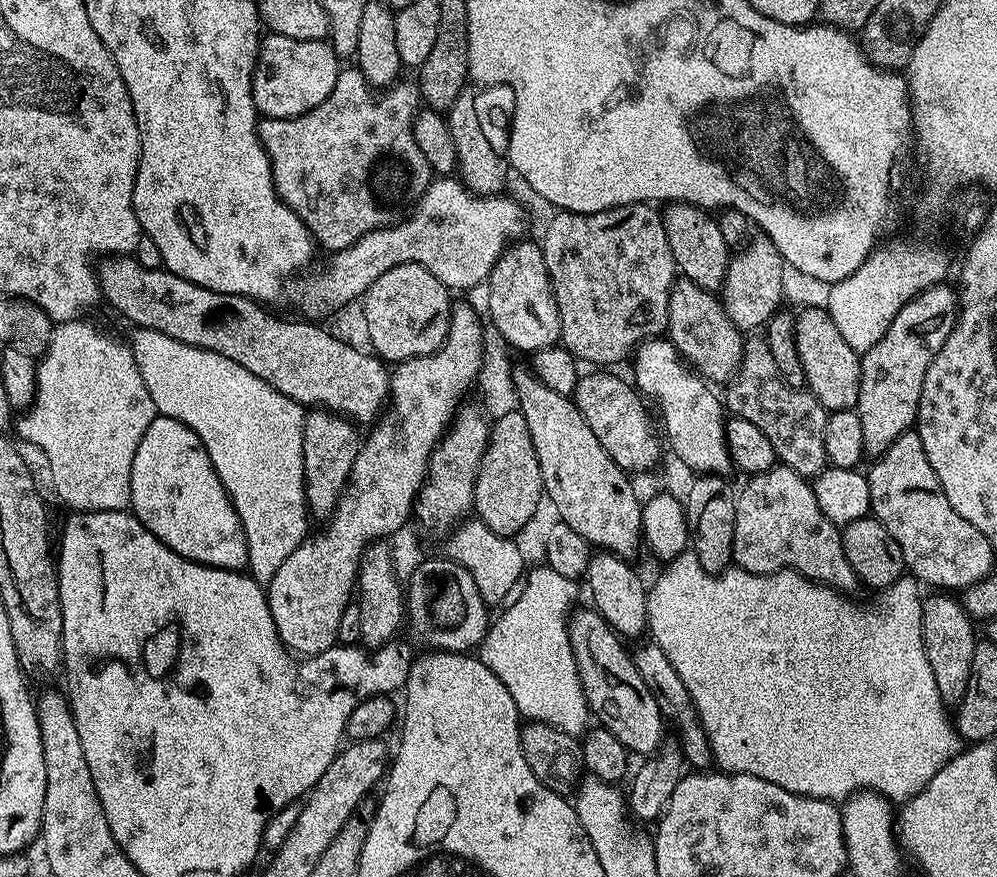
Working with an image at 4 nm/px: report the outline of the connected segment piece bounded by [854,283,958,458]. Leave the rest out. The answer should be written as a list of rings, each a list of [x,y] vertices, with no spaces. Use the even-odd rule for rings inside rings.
[[[947,283],[935,284],[918,294],[890,322],[890,330],[860,358],[860,389],[854,411],[862,422],[862,442],[869,457],[879,458],[896,439],[916,423],[922,382],[930,362],[950,338],[958,315],[958,292]]]

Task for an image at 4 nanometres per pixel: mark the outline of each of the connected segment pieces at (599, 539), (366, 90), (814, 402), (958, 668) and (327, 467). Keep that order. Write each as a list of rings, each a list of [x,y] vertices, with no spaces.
[[[517,367],[513,374],[518,410],[522,418],[526,418],[526,426],[530,426],[547,503],[549,500],[562,523],[582,534],[593,549],[632,558],[642,548],[644,514],[641,497],[636,497],[636,488],[628,481],[631,480],[629,473],[602,450],[602,442],[598,442],[594,430],[586,426],[586,418],[582,418],[575,399],[550,390],[535,372],[524,368]]]
[[[344,66],[341,67],[338,78],[334,82],[334,90],[330,90],[326,102],[314,106],[314,110],[294,118],[278,118],[277,120],[264,118],[259,121],[260,140],[264,143],[264,149],[267,150],[272,161],[272,181],[276,187],[276,192],[280,196],[281,202],[288,206],[290,210],[294,210],[294,214],[298,214],[298,218],[312,232],[313,241],[319,247],[321,244],[326,250],[325,253],[331,254],[346,250],[351,244],[358,242],[358,238],[362,238],[362,234],[370,234],[374,230],[387,228],[397,223],[423,196],[424,191],[432,185],[434,179],[432,167],[430,162],[426,162],[426,154],[422,154],[422,150],[418,147],[418,142],[414,140],[414,130],[412,129],[416,116],[420,113],[422,107],[420,90],[415,83],[404,83],[397,82],[391,88],[377,91],[371,84],[366,82],[366,78],[360,73],[359,68]]]
[[[745,339],[740,371],[732,377],[726,391],[728,393],[723,393],[722,400],[727,411],[735,418],[754,422],[754,426],[770,438],[770,446],[774,446],[776,459],[783,467],[805,478],[814,478],[824,471],[828,464],[824,435],[829,413],[811,392],[804,388],[791,388],[778,375],[767,339]]]
[[[932,594],[924,600],[922,610],[922,638],[926,658],[930,658],[930,670],[934,670],[934,682],[942,694],[945,705],[958,706],[964,700],[970,686],[970,670],[974,666],[974,650],[978,643],[977,625],[963,603],[952,594]]]
[[[312,410],[304,418],[304,497],[309,513],[313,517],[331,516],[336,504],[344,493],[344,485],[354,466],[354,458],[360,453],[361,433],[353,421],[327,410]]]

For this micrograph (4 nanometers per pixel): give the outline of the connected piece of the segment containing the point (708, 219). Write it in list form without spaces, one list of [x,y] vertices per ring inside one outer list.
[[[672,202],[665,208],[668,209],[663,209],[662,212],[664,229],[679,275],[685,280],[702,286],[707,292],[723,289],[730,250],[726,246],[726,238],[722,238],[722,230],[718,230],[716,225],[717,217],[692,204]]]

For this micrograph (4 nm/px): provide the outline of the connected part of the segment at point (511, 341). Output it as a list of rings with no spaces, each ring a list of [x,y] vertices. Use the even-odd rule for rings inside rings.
[[[525,238],[508,248],[498,258],[494,270],[488,276],[490,304],[487,319],[498,333],[517,352],[531,354],[551,348],[560,339],[560,319],[552,279],[546,266],[543,247],[531,238]]]

